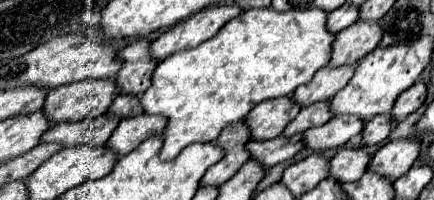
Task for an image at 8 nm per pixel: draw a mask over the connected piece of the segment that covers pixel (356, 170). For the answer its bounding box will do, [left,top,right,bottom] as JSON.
[330,147,372,183]

